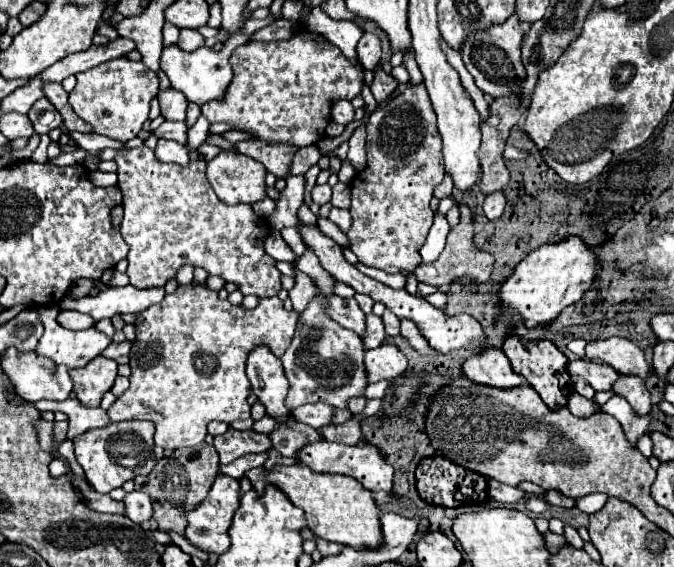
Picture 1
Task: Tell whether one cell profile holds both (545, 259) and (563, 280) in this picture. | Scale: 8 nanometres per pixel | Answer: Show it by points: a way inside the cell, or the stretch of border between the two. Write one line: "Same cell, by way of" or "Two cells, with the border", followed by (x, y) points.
Same cell, by way of (556, 261)

